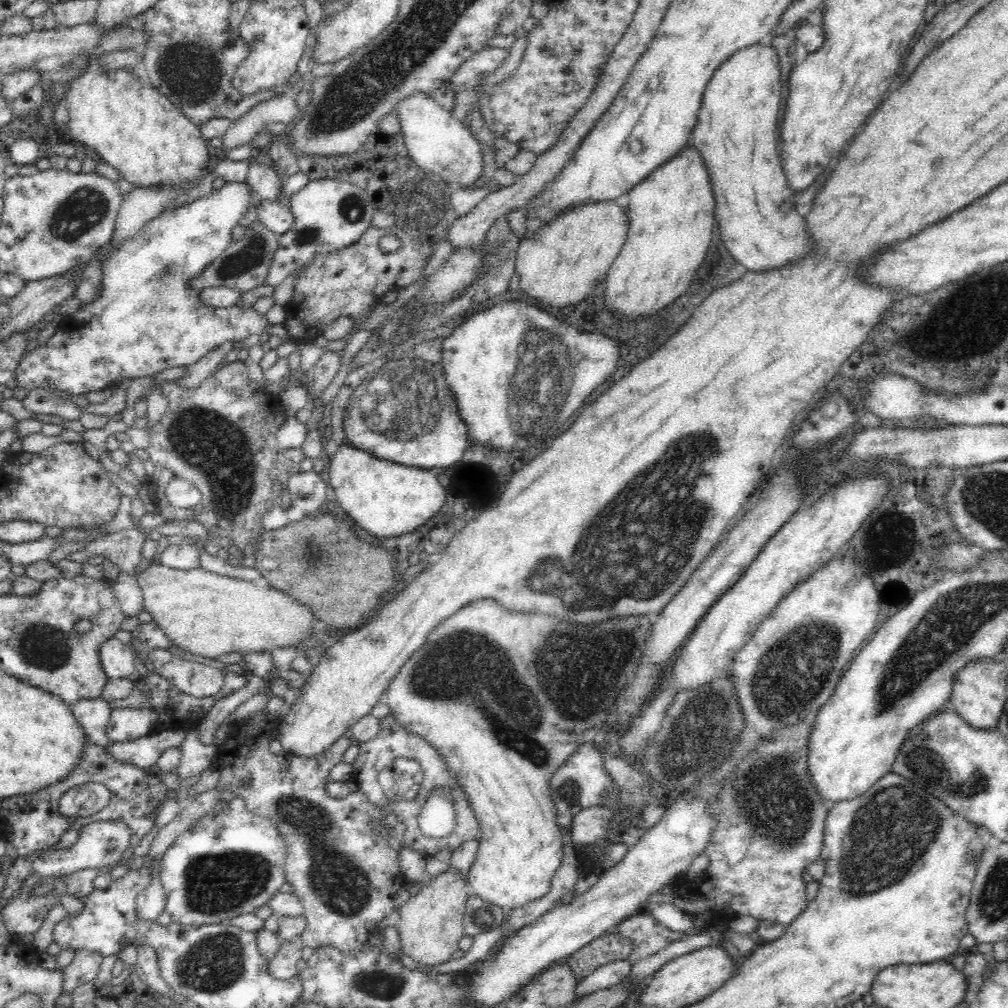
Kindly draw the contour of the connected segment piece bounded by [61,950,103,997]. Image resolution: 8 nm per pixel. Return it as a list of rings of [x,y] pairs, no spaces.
[[[76,951],[72,963],[61,970],[62,977],[64,977],[64,980],[62,980],[62,993],[69,997],[78,988],[95,980],[102,959],[95,952]]]

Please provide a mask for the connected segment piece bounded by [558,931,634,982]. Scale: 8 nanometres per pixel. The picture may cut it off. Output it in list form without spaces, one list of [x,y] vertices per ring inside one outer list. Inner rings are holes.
[[[607,931],[558,962],[564,962],[580,982],[599,966],[616,960],[627,960],[632,950],[634,950],[634,943],[626,935],[620,935],[618,931]]]

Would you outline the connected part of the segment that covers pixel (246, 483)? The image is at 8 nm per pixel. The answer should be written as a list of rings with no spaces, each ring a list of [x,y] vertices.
[[[238,360],[222,363],[196,388],[183,388],[177,380],[162,382],[160,389],[169,399],[170,405],[149,432],[152,443],[147,452],[155,464],[153,478],[159,486],[156,494],[161,507],[159,514],[166,522],[183,523],[192,518],[190,511],[171,506],[165,491],[171,480],[186,479],[201,492],[197,522],[216,537],[230,536],[238,550],[246,555],[257,555],[258,548],[250,540],[262,534],[264,515],[274,506],[286,508],[292,505],[288,482],[290,475],[299,473],[299,462],[302,462],[304,455],[303,449],[298,448],[290,454],[290,458],[282,454],[276,434],[288,416],[283,413],[278,397],[261,393],[248,378],[247,365],[248,362]]]

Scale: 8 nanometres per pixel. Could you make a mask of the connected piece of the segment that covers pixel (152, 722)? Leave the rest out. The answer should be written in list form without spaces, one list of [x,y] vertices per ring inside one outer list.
[[[151,670],[146,683],[153,690],[149,709],[142,711],[136,708],[118,709],[115,706],[111,706],[110,718],[105,733],[112,743],[134,740],[166,729],[188,729],[190,731],[199,723],[205,710],[208,710],[215,701],[214,697],[196,698],[186,694],[171,685],[168,679],[160,678],[153,670]]]

